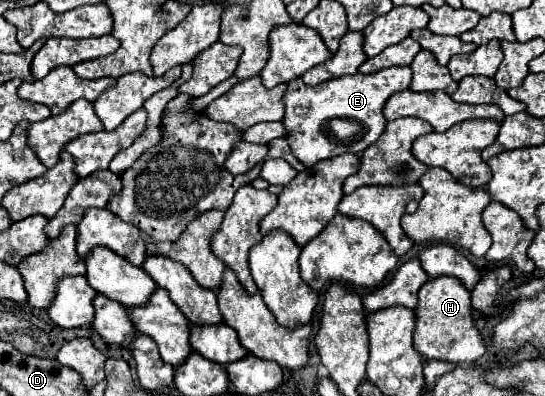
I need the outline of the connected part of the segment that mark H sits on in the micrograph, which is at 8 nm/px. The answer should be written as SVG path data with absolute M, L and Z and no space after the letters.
M435 277L425 283L419 291L419 305L415 309L417 327L413 335L413 345L425 359L449 361L455 365L475 363L487 353L487 343L483 341L477 323L471 315L471 293L455 277Z

